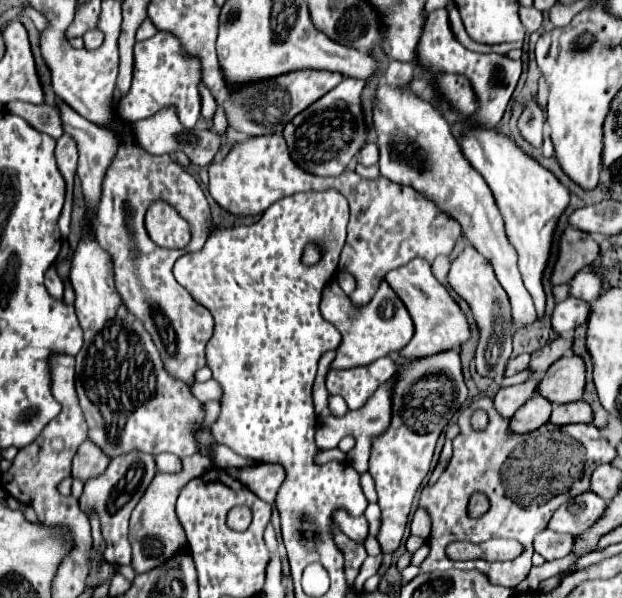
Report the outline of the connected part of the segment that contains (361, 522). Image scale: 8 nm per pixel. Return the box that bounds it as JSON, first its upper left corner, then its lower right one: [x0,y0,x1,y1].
[333,510,369,540]

